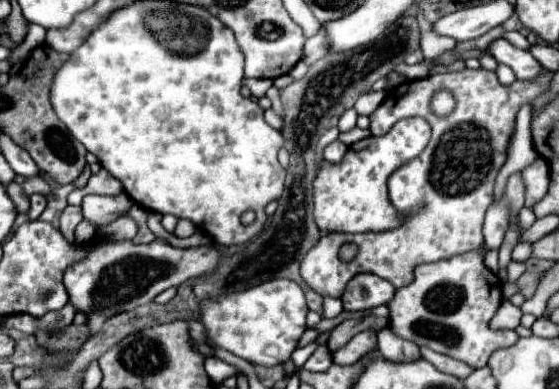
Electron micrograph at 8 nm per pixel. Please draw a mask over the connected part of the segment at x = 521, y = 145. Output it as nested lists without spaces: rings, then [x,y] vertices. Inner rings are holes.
[[[524,106],[516,118],[516,134],[514,134],[512,146],[508,150],[508,160],[496,178],[494,200],[500,198],[500,192],[504,190],[508,176],[522,170],[528,164],[532,164],[536,160],[536,156],[538,156],[538,152],[532,148],[532,138],[530,138],[530,108]]]

